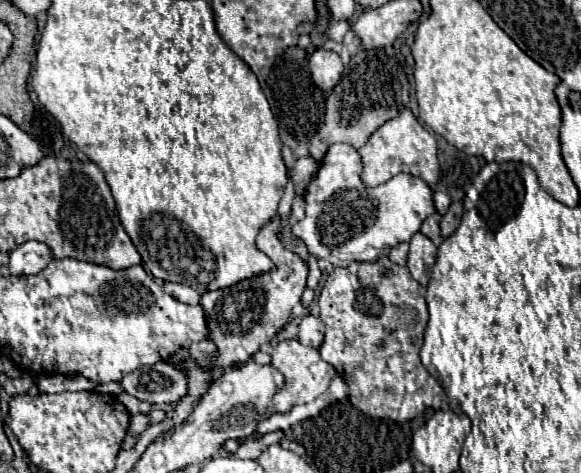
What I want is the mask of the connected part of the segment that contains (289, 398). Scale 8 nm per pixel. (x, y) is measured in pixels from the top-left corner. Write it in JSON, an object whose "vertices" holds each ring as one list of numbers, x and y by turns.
{"vertices":[[297,339,281,341,281,343,273,349,271,357,273,357,273,359,271,359,271,365,277,367,277,369,285,375,285,385,283,385,283,389,281,389,281,391,275,395,275,399,273,399,275,411,279,411,279,413,289,411,289,409,291,409,293,405,297,405,297,403,309,403,309,401,313,401,315,397,319,397,321,393,327,391,329,381,337,375,335,369,321,359,321,355,319,355,317,349,305,347,305,345,301,345]]}

